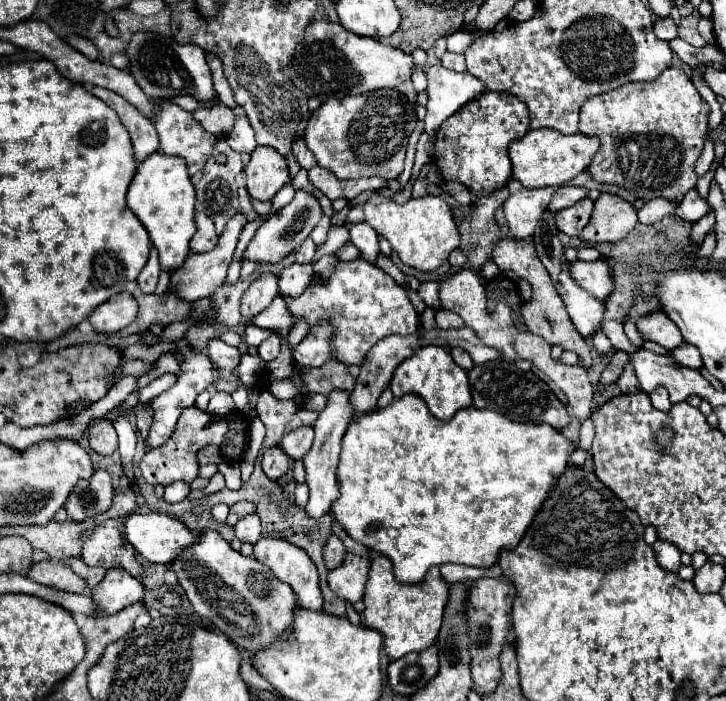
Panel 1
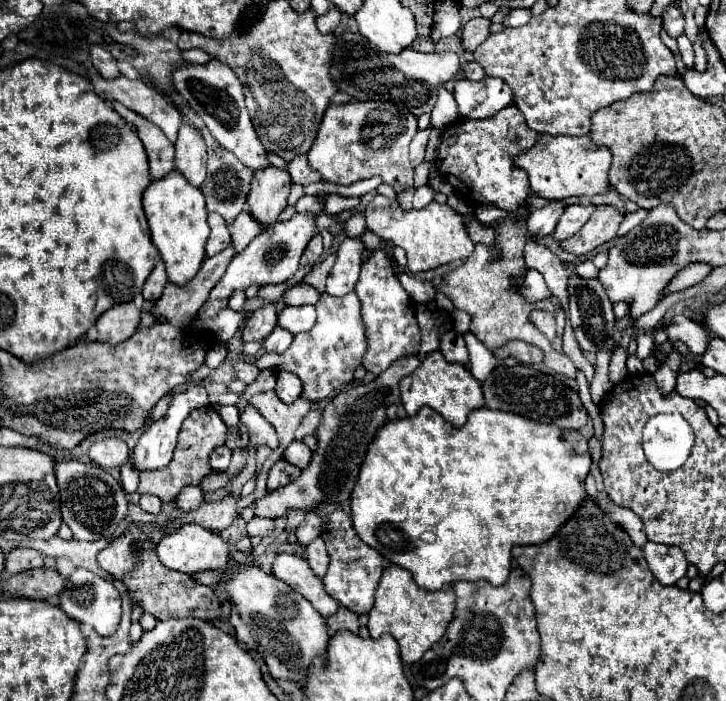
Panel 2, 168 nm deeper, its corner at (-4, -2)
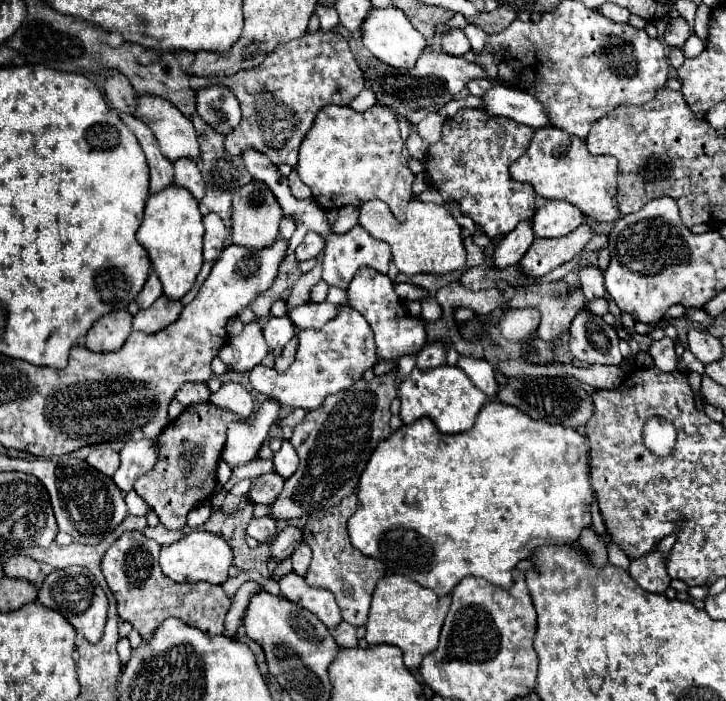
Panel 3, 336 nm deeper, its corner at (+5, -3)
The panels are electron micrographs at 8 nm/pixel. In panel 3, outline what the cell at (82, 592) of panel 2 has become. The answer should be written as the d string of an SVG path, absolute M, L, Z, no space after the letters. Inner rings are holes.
M71 565L67 569L49 573L41 583L37 601L49 609L59 611L75 627L76 642L86 639L89 643L97 643L97 639L101 639L107 619L107 597L95 577L85 571L85 567Z

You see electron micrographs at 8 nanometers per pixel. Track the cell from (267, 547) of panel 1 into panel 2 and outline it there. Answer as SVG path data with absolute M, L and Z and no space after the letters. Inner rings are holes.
M280 552L274 558L272 574L276 578L280 578L282 582L286 582L294 592L298 592L306 600L310 600L310 604L324 618L330 616L330 614L334 614L338 610L338 602L324 590L322 580L310 570L310 564L304 558L296 556L296 554Z

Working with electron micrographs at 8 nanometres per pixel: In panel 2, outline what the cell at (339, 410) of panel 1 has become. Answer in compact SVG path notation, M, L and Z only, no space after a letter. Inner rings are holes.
M308 510L304 516L304 522L296 530L298 542L310 544L314 538L318 538L322 532L322 524L324 524L324 518L318 514L318 510Z

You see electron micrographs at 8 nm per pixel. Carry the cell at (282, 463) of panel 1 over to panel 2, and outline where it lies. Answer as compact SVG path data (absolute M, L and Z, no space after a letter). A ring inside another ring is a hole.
M278 460L270 468L270 474L268 474L268 490L276 490L276 488L282 488L282 486L294 482L300 472L302 470L298 470L294 464L290 464L286 460Z

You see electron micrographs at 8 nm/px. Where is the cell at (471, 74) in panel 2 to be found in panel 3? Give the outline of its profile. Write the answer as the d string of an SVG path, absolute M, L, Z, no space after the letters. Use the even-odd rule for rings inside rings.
M473 79L467 89L471 91L471 95L485 95L485 91L489 91L493 87L493 83L489 83L487 79Z

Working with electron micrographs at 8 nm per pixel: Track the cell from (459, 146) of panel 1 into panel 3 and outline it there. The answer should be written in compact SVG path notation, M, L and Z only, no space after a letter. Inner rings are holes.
M460 109L453 118L445 121L441 139L429 147L429 153L425 157L425 171L429 175L431 187L441 193L445 203L455 201L459 205L459 211L465 217L471 217L475 221L475 225L479 225L487 237L495 239L495 237L501 237L501 235L513 231L517 227L517 223L531 221L535 215L535 197L537 195L535 195L533 187L529 187L525 183L517 183L509 175L509 165L527 151L533 133L535 133L535 129L531 129L531 127L513 123L513 120L508 118L489 116L481 109ZM519 195L525 197L523 205L517 205Z

